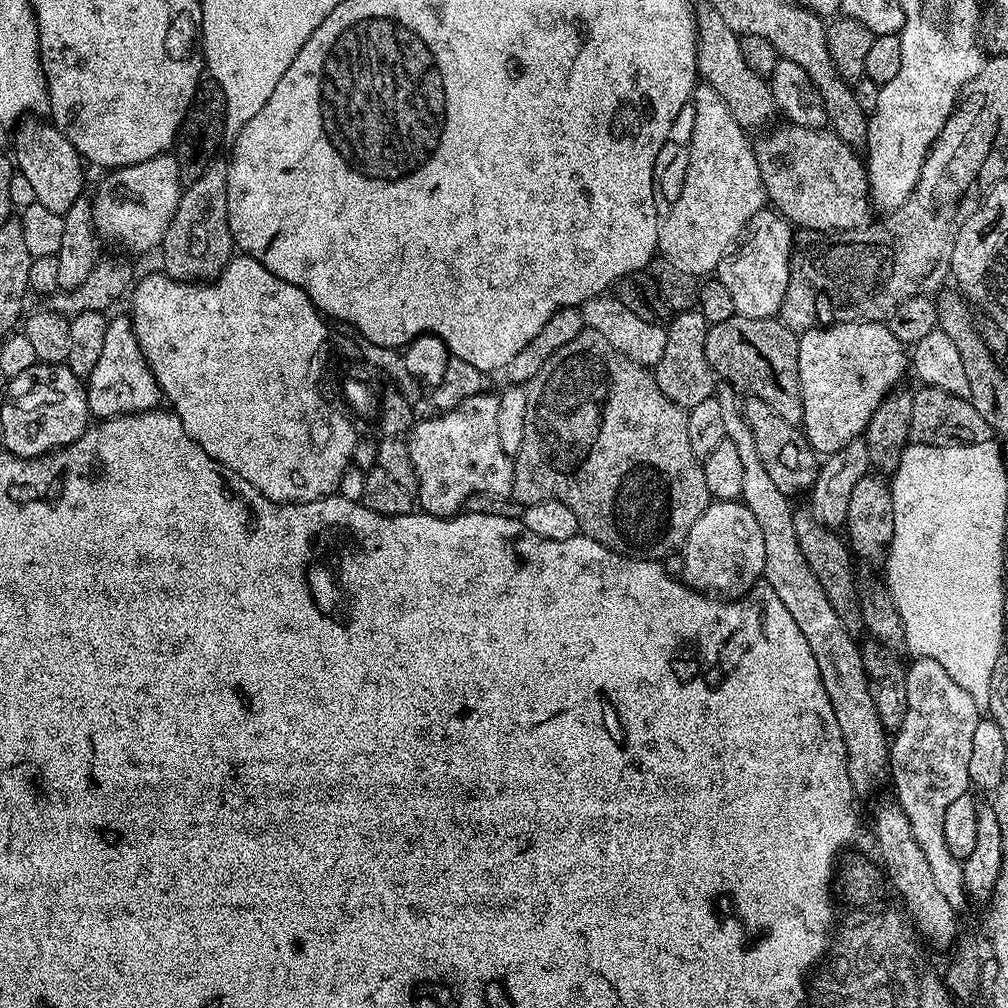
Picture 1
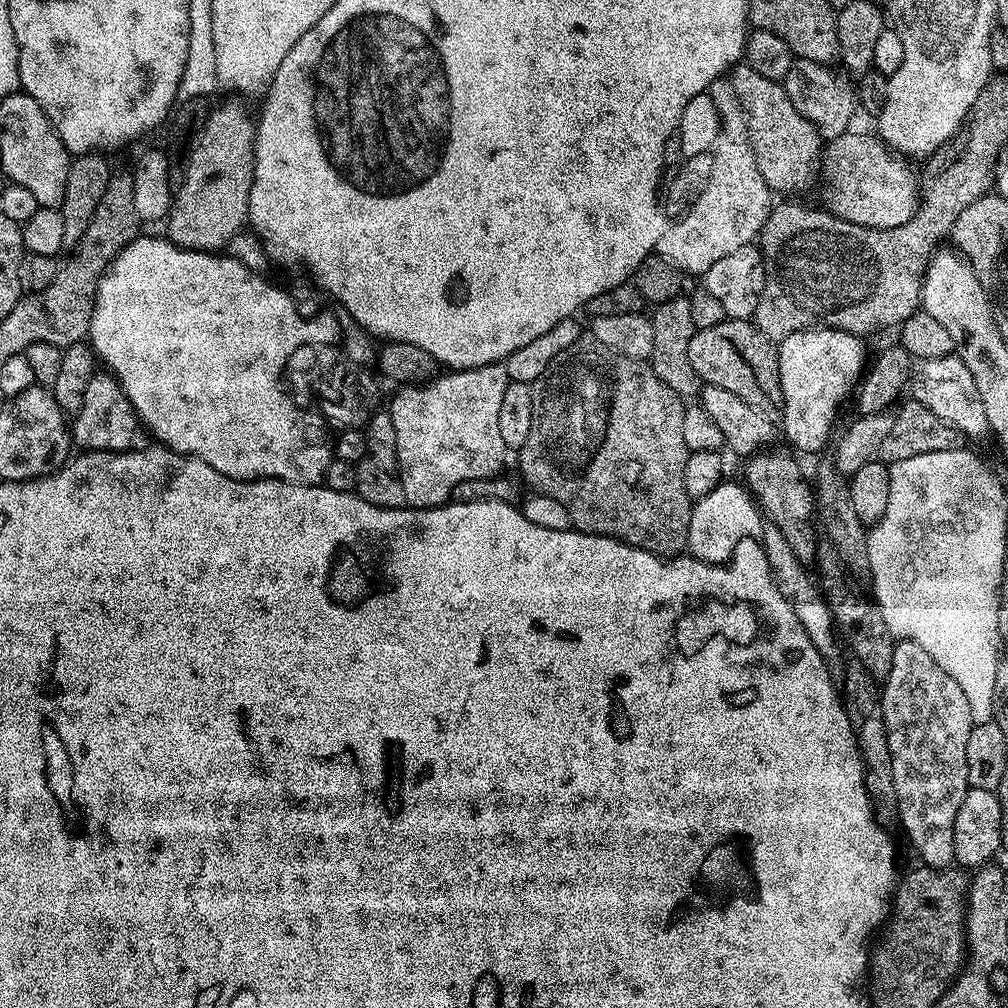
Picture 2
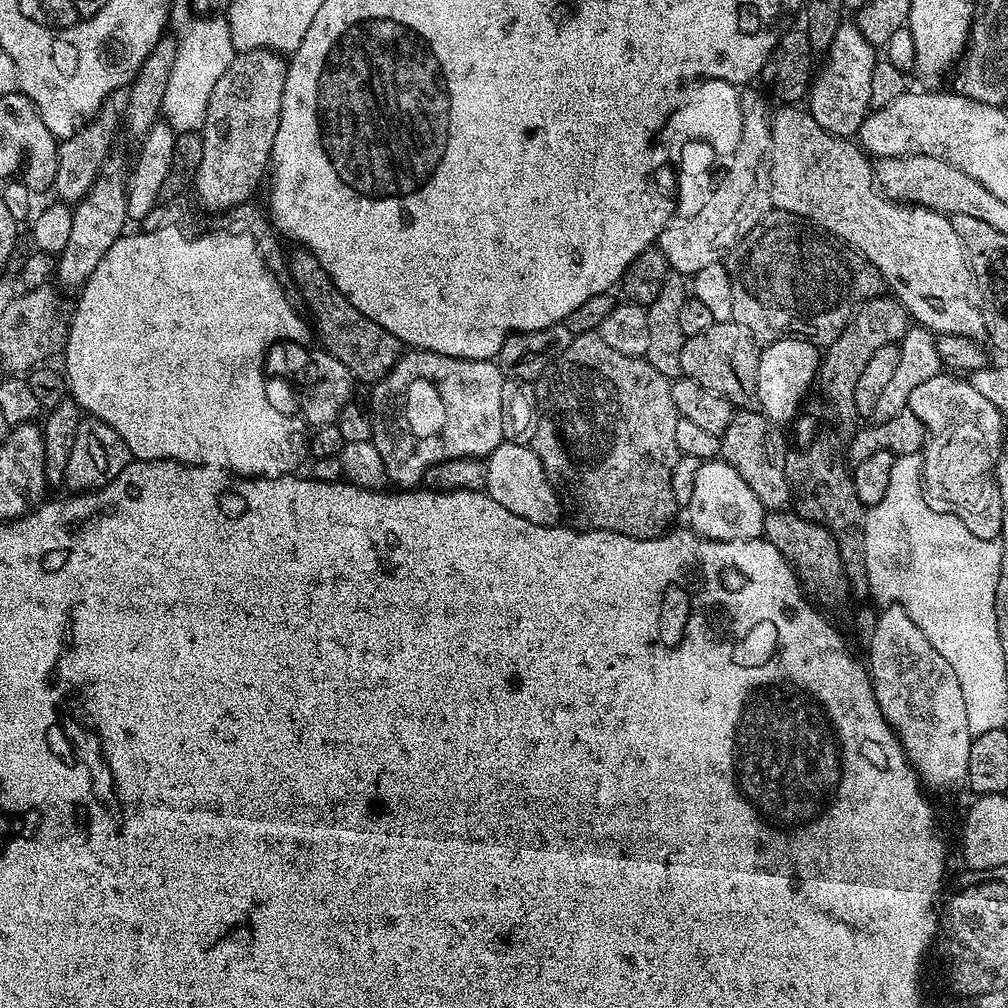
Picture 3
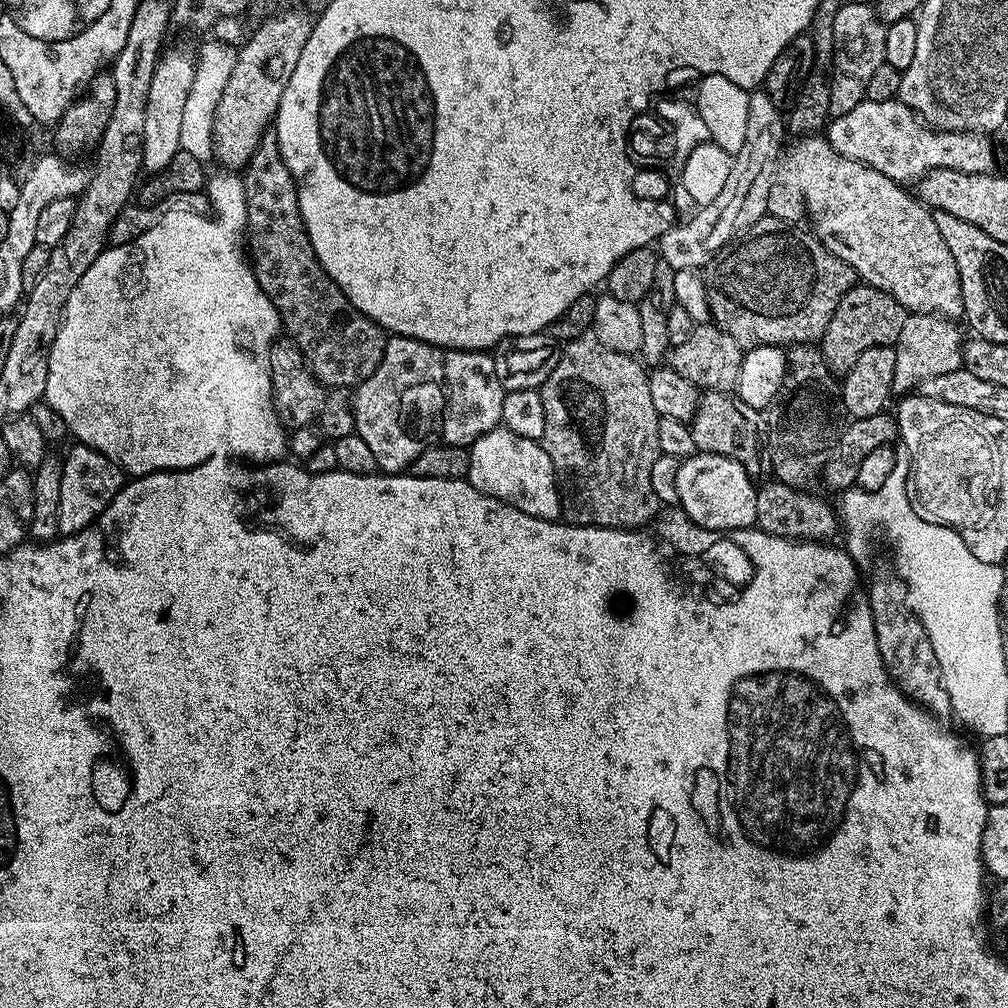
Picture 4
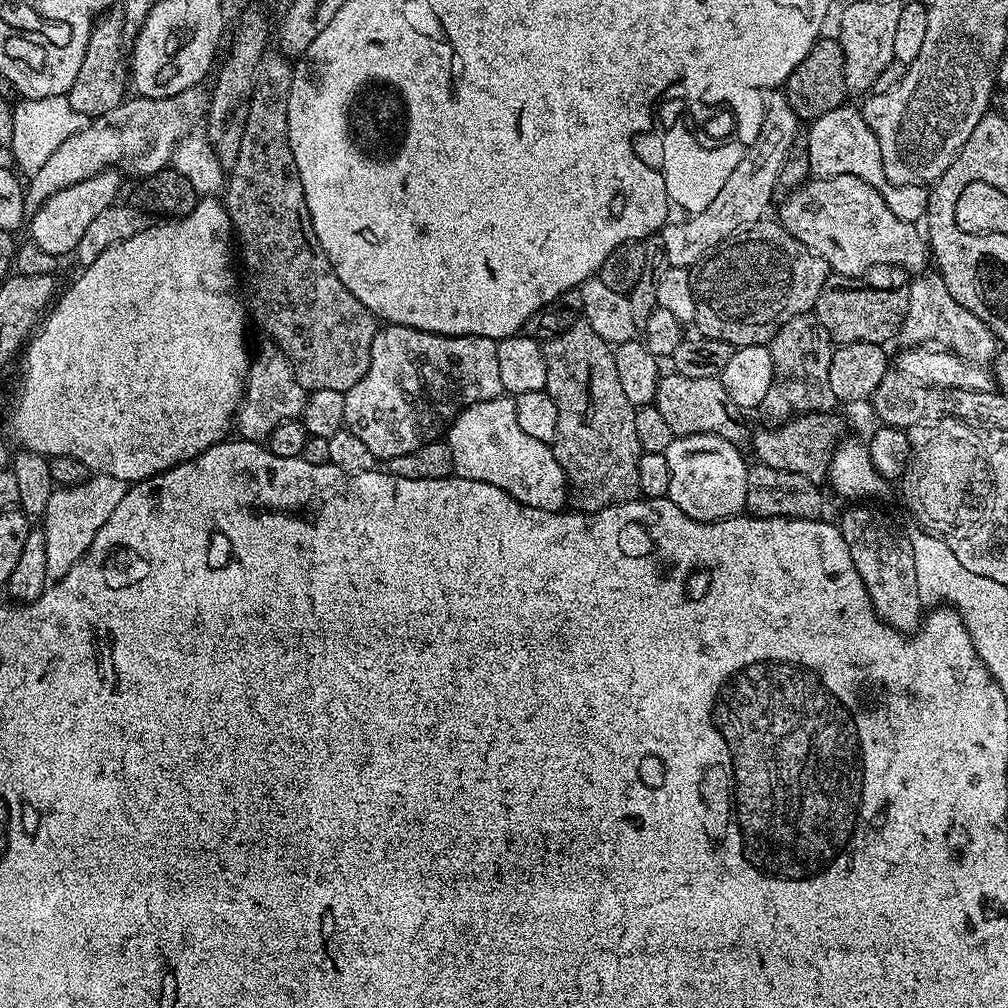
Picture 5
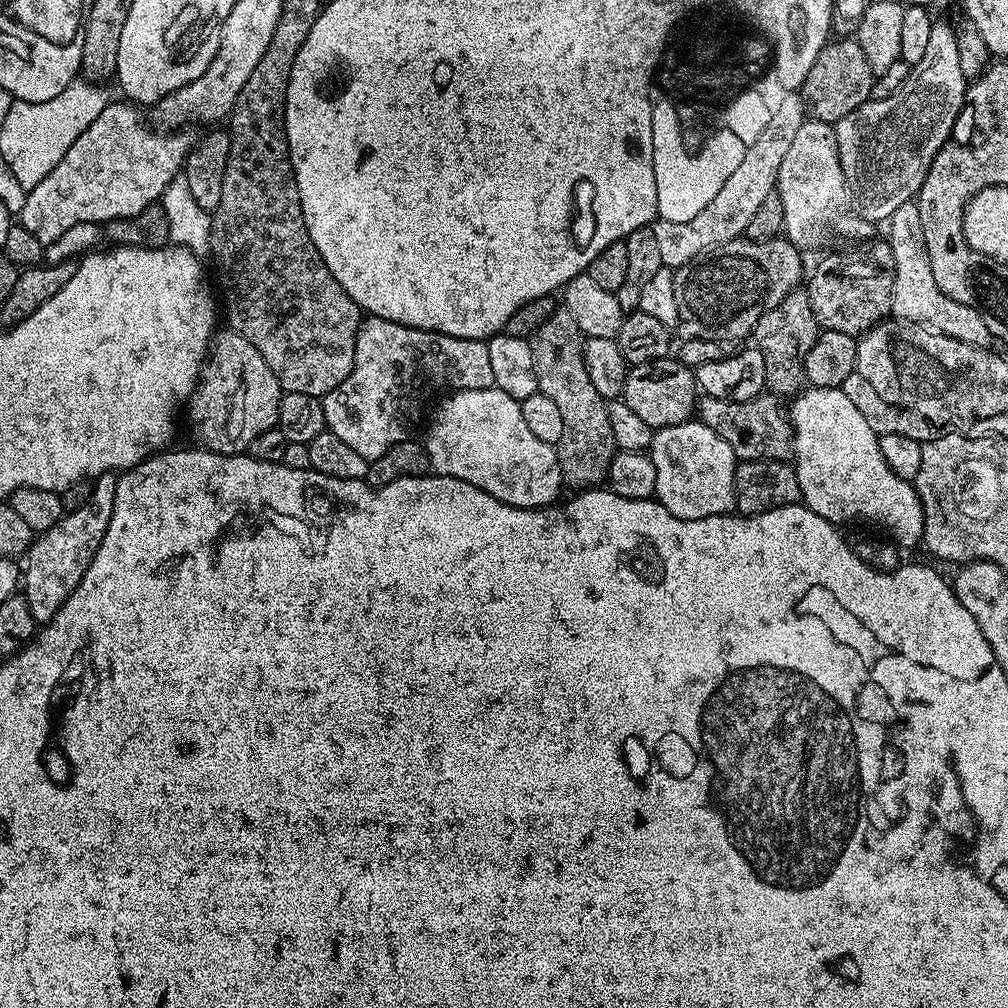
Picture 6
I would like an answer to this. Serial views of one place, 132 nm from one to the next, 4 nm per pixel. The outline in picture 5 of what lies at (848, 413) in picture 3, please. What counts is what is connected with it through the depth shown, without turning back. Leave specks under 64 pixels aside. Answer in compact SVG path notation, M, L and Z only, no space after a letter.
M879 267L863 276L829 275L822 286L822 294L818 294L814 315L820 319L822 326L826 326L826 334L830 334L833 345L870 342L884 346L887 340L895 341L899 337L908 309L908 290L903 283L887 288L884 284L892 280L888 272L891 271Z

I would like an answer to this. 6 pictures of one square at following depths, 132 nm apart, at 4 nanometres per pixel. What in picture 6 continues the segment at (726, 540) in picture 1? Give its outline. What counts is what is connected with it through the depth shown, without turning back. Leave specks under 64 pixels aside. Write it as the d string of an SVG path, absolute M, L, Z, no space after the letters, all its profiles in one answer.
M699 419L684 420L681 424L655 429L652 434L650 455L654 462L654 474L658 474L655 499L670 514L683 520L697 520L723 516L735 509L734 478L738 461L734 450L710 426L701 423Z

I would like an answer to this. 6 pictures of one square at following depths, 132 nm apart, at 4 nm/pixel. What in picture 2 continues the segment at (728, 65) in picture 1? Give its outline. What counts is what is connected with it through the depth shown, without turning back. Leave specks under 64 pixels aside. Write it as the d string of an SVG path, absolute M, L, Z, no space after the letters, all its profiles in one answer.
M746 62L731 69L730 79L738 102L742 102L750 146L766 186L776 194L806 191L815 182L816 171L822 168L822 141L818 130L794 110L794 102L790 102L781 81L762 78L762 74Z

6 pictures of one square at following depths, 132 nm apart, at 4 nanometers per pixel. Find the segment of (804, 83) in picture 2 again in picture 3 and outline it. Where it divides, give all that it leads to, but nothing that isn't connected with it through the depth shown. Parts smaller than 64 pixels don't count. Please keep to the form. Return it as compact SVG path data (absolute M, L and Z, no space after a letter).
M841 22L834 34L824 65L819 65L811 81L806 97L806 111L832 136L852 138L859 133L860 126L870 109L870 78L878 59L877 49L873 48L855 22Z

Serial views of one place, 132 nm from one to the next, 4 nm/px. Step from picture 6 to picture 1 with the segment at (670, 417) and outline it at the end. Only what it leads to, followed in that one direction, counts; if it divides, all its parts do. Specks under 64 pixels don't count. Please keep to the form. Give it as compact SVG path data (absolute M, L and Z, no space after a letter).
M797 507L792 513L794 518L794 534L798 534L798 546L802 546L802 555L806 557L806 566L818 578L818 583L822 585L822 590L826 590L826 598L830 598L830 606L834 606L834 614L842 622L842 626L847 632L860 634L864 632L864 619L862 610L858 602L856 593L857 575L852 574L852 564L854 556L849 545L843 539L840 540L835 531L826 527L818 518L812 515L807 507Z

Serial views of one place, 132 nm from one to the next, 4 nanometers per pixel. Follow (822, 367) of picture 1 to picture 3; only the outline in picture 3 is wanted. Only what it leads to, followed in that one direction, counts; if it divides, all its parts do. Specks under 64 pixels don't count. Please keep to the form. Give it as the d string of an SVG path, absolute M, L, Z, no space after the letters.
M785 338L767 345L758 358L756 404L759 411L777 426L791 425L801 411L800 403L803 402L808 387L811 384L813 387L817 379L821 359L821 349L803 338Z

